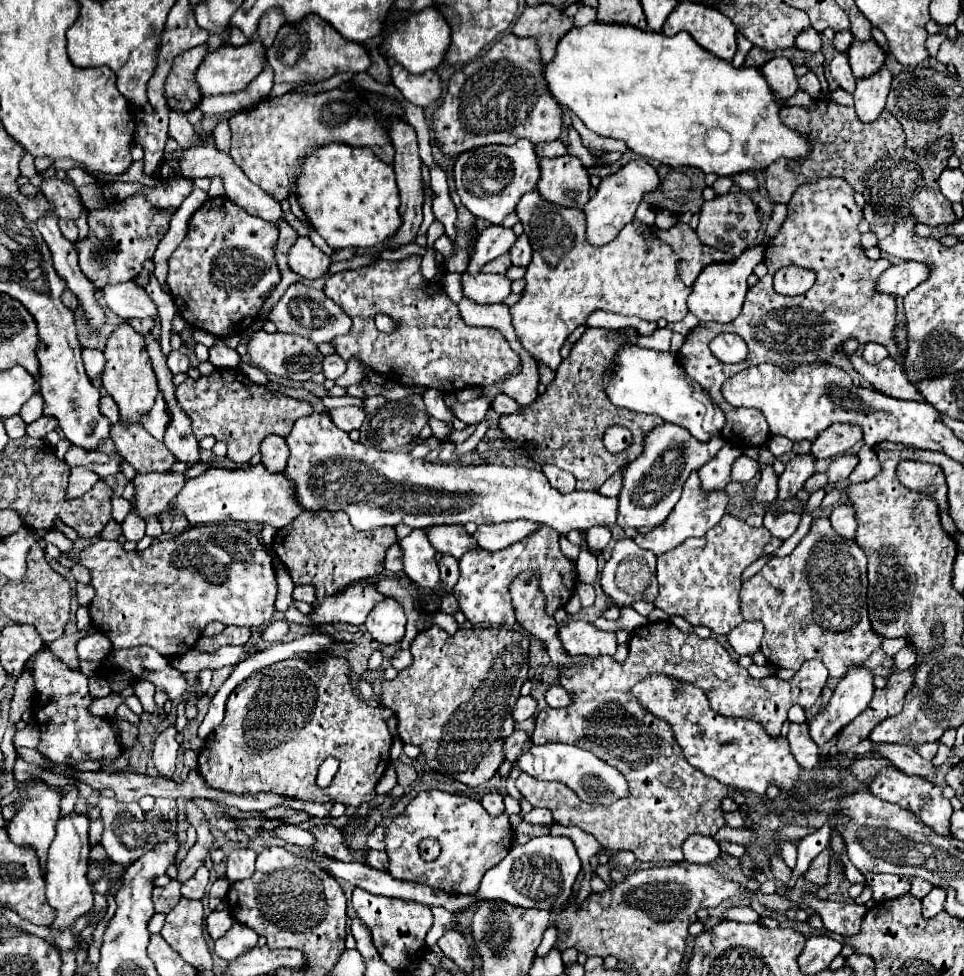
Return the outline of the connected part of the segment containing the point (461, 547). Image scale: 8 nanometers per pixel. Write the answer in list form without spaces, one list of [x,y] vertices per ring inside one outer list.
[[[435,525],[429,527],[427,533],[439,553],[451,553],[455,559],[465,555],[465,551],[477,549],[477,541],[465,531],[463,525]]]

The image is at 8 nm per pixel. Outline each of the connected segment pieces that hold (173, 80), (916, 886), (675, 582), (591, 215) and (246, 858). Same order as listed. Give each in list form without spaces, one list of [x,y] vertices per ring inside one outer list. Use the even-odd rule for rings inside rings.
[[[199,45],[195,49],[189,49],[187,53],[181,53],[181,57],[173,61],[173,69],[165,83],[165,99],[171,111],[189,113],[201,103],[203,95],[195,81],[195,71],[207,53],[209,47]]]
[[[909,877],[909,883],[911,883],[911,895],[915,895],[915,897],[919,897],[919,899],[923,899],[931,889],[933,889],[933,885],[929,883],[929,881],[925,881],[925,879],[917,879],[917,877]]]
[[[725,515],[713,529],[709,529],[703,537],[687,539],[681,543],[681,547],[675,547],[663,555],[657,557],[657,583],[659,583],[659,595],[655,597],[653,605],[667,615],[681,615],[691,625],[705,625],[715,635],[727,635],[731,629],[735,629],[743,617],[741,609],[737,605],[739,591],[741,591],[741,573],[745,567],[749,567],[753,561],[757,561],[763,553],[763,547],[769,543],[769,531],[765,527],[753,529],[745,525],[745,521]]]
[[[645,158],[630,161],[622,166],[617,173],[603,177],[595,199],[591,199],[585,207],[585,219],[587,219],[587,237],[591,245],[607,245],[617,237],[617,233],[635,217],[637,205],[641,203],[645,193],[657,191],[661,180],[654,167],[648,164]],[[629,169],[629,171],[627,171]]]
[[[235,849],[227,857],[227,881],[237,883],[255,873],[255,862],[257,854],[251,849]]]

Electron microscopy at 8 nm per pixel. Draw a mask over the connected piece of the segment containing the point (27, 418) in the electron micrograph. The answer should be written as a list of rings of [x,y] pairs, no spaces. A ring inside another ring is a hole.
[[[35,393],[23,407],[21,407],[21,419],[25,421],[25,425],[37,421],[43,415],[43,397],[41,393]]]

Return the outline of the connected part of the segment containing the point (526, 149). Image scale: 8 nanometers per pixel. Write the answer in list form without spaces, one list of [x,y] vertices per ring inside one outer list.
[[[525,139],[517,141],[511,147],[487,145],[481,149],[473,149],[473,153],[463,153],[461,157],[457,157],[453,165],[453,177],[461,203],[475,217],[485,219],[491,225],[499,225],[509,213],[515,211],[521,195],[537,187],[539,159],[533,153],[533,143]]]

